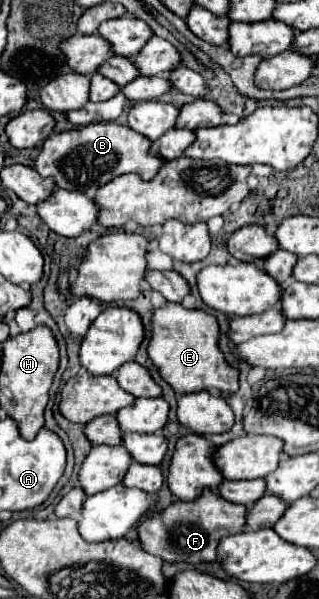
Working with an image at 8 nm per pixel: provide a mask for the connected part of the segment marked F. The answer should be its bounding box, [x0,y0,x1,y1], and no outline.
[138,490,246,564]

